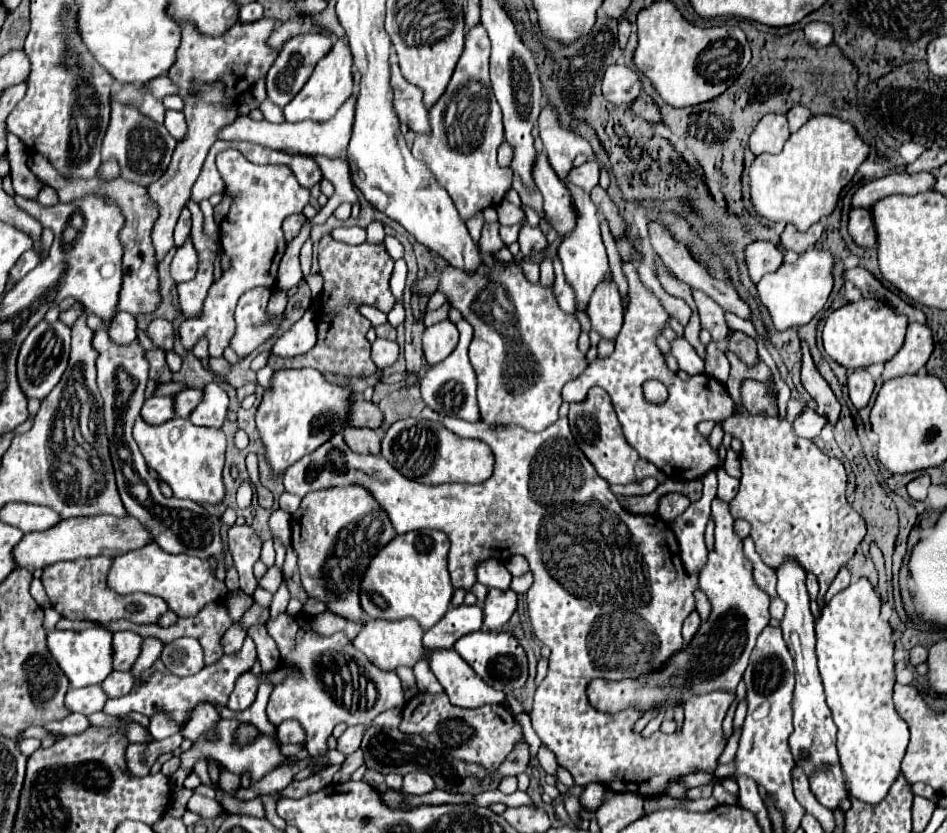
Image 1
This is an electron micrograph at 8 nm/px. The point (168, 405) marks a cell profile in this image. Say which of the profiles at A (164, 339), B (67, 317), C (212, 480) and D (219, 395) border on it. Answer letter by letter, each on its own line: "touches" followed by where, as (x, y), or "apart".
A: apart
B: apart
C: touches (153, 423)
D: apart

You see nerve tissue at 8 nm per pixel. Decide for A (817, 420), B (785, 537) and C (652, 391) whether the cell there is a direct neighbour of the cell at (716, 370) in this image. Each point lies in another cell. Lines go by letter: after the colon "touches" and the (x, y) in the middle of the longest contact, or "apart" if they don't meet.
A: apart
B: touches (728, 363)
C: apart

